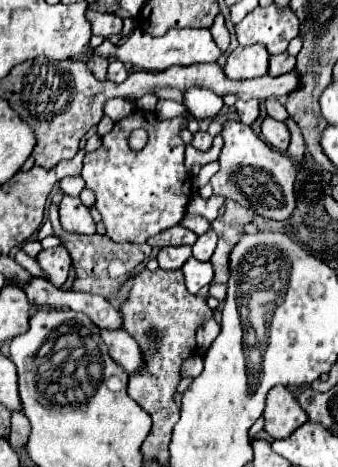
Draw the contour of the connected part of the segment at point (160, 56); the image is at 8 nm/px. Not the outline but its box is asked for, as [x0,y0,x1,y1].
[94,29,222,71]

